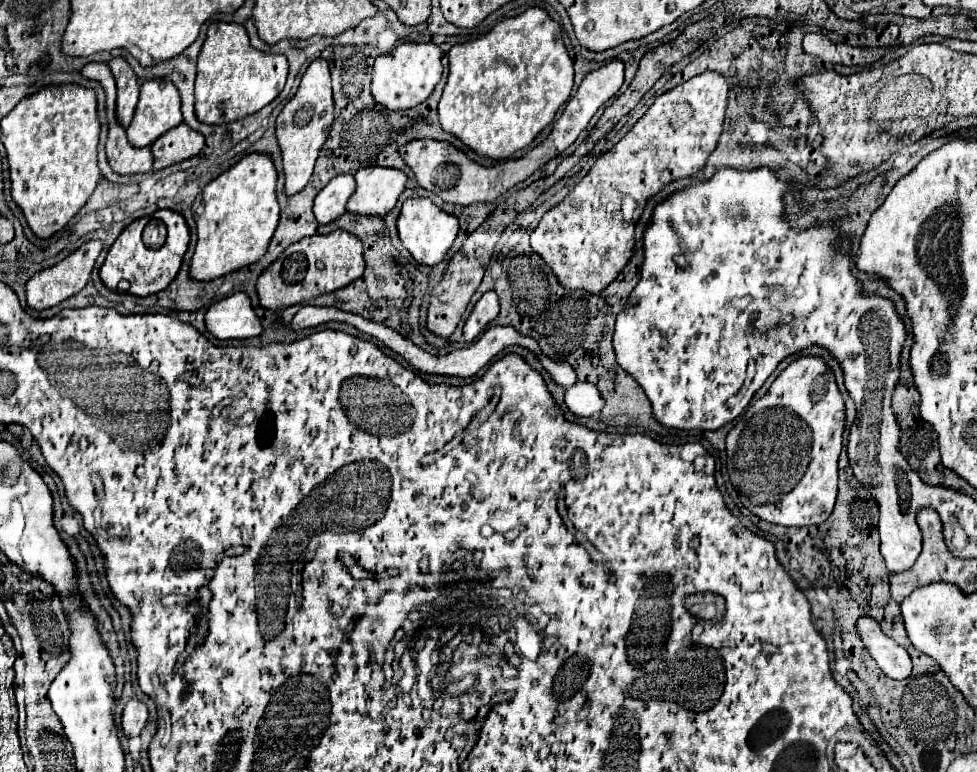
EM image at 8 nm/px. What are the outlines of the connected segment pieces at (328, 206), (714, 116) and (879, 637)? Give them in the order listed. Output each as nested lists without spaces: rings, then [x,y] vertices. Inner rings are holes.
[[[340,174],[332,178],[314,200],[314,216],[320,224],[334,222],[346,212],[346,202],[354,194],[356,180],[350,174]]]
[[[702,72],[688,82],[664,92],[646,110],[646,114],[632,126],[632,130],[606,154],[602,154],[580,184],[552,210],[548,210],[538,228],[530,236],[530,246],[558,276],[566,288],[582,288],[588,292],[602,292],[626,266],[634,248],[634,224],[638,222],[646,200],[664,184],[676,178],[692,176],[704,164],[708,154],[716,148],[722,132],[724,112],[728,104],[728,80],[720,72]],[[630,200],[630,210],[622,210],[622,202]]]
[[[862,616],[856,622],[856,630],[860,640],[864,642],[866,652],[876,660],[876,664],[886,676],[902,680],[910,674],[912,662],[908,652],[900,644],[890,640],[872,616]]]

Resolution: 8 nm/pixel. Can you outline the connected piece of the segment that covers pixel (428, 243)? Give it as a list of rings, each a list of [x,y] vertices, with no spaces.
[[[408,198],[402,204],[400,216],[398,216],[398,236],[404,244],[404,248],[420,264],[426,264],[426,266],[440,264],[444,260],[448,248],[456,240],[458,230],[460,230],[458,218],[440,210],[430,198]]]

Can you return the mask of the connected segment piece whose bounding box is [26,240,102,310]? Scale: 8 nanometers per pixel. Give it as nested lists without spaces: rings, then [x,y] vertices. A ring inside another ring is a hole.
[[[90,240],[84,242],[78,250],[74,250],[70,256],[66,256],[62,262],[58,262],[52,268],[46,268],[42,272],[36,272],[28,282],[26,282],[26,294],[28,294],[28,306],[34,310],[44,310],[60,304],[62,300],[78,294],[86,282],[90,280],[90,272],[96,264],[96,258],[102,252],[102,242],[100,240]]]

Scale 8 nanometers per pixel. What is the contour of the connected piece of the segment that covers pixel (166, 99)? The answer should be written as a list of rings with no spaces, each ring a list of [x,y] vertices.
[[[170,78],[144,80],[134,120],[126,128],[132,146],[150,146],[170,128],[182,122],[180,94]]]

